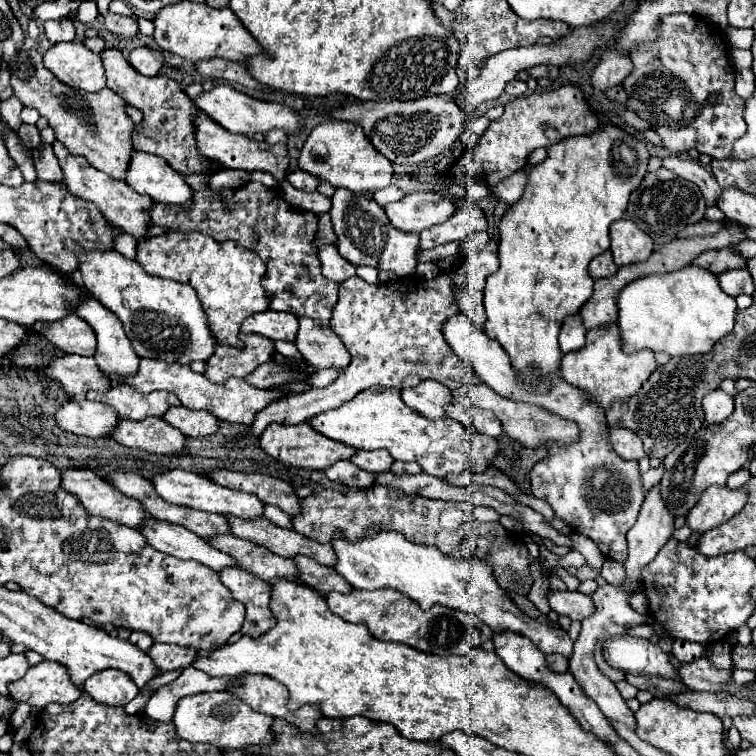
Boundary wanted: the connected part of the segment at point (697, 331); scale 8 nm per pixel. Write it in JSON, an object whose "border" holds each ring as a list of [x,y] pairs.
{"border":[[[685,266],[667,274],[637,278],[617,292],[619,334],[625,352],[653,350],[669,356],[705,354],[717,340],[733,330],[737,304],[735,298],[719,288],[717,276],[699,266]]]}

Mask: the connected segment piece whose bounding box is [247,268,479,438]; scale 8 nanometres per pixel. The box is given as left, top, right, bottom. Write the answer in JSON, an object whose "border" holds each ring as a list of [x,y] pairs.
{"border":[[[453,268],[439,274],[433,282],[419,280],[417,276],[399,278],[391,284],[367,284],[359,276],[351,276],[339,284],[339,300],[333,308],[331,330],[343,340],[351,354],[351,364],[339,374],[339,378],[327,388],[311,388],[303,394],[271,402],[267,408],[257,412],[255,420],[249,424],[249,436],[261,436],[261,432],[271,424],[299,424],[309,416],[337,408],[339,404],[351,400],[359,390],[371,386],[391,386],[405,388],[415,386],[419,380],[433,378],[447,388],[457,388],[461,382],[477,384],[475,372],[469,364],[463,364],[449,344],[443,340],[441,326],[447,316],[459,312],[453,300],[451,284],[467,284],[465,268]]]}

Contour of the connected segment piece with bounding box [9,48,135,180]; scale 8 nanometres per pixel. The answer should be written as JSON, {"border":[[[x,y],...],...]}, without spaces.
{"border":[[[21,50],[15,58],[11,58],[11,86],[15,96],[25,104],[39,112],[39,116],[49,120],[55,136],[69,148],[71,154],[83,154],[95,168],[103,170],[109,176],[125,180],[125,170],[133,152],[131,136],[135,130],[133,120],[125,112],[125,100],[109,88],[99,92],[83,92],[79,88],[71,88],[55,78],[45,64],[41,54],[31,50]]]}

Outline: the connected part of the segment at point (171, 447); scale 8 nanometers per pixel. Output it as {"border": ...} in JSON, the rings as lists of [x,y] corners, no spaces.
{"border":[[[163,418],[147,420],[119,420],[111,432],[119,444],[141,448],[151,454],[177,454],[183,448],[185,436],[169,426]]]}

